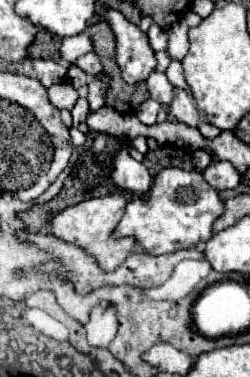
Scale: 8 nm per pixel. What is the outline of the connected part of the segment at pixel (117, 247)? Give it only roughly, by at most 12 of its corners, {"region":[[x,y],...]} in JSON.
{"region":[[128,193],[66,207],[48,233],[88,251],[104,271],[132,253],[112,239]]}

